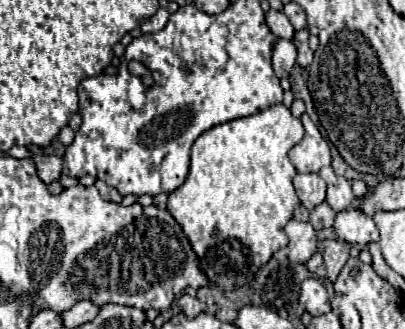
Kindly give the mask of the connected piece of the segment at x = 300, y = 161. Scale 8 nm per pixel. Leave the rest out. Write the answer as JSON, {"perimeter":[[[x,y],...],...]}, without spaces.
{"perimeter":[[[306,113],[300,117],[300,121],[304,125],[304,139],[290,151],[290,161],[298,173],[318,173],[332,161],[330,147]]]}

